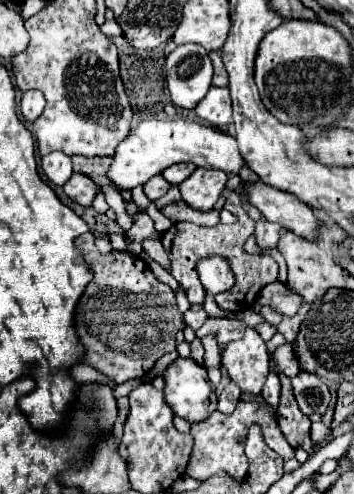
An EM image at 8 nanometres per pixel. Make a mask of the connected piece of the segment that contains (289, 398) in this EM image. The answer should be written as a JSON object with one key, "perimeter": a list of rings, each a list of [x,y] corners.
{"perimeter":[[[278,372],[278,376],[280,376],[280,382],[282,382],[282,396],[280,396],[278,412],[276,412],[280,428],[282,428],[284,436],[288,438],[288,442],[292,444],[292,448],[304,448],[310,454],[312,452],[310,420],[296,406],[296,398],[292,394],[290,380],[280,372]]]}

